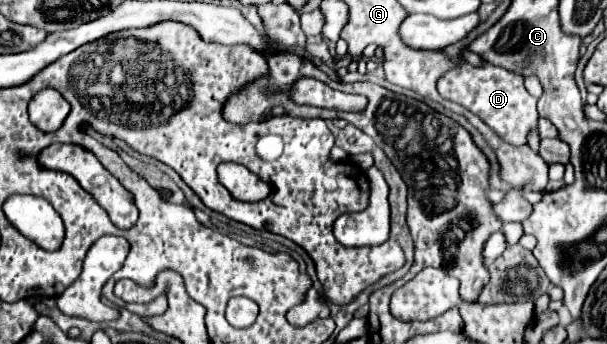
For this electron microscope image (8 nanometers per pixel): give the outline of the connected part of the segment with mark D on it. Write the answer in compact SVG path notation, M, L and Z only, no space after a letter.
M462 62L460 68L446 72L438 80L440 96L466 106L470 112L480 116L502 140L514 146L528 144L528 132L538 128L538 112L536 112L536 98L530 96L524 88L524 78L520 74L508 72L504 68L484 64L476 68L472 64Z

